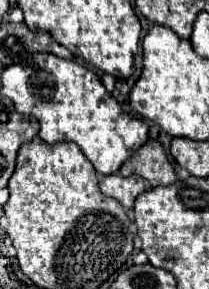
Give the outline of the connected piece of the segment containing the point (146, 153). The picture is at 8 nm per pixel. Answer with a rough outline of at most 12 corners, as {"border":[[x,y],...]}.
{"border":[[147,140],[119,174],[151,186],[175,182],[173,164],[157,140]]}

